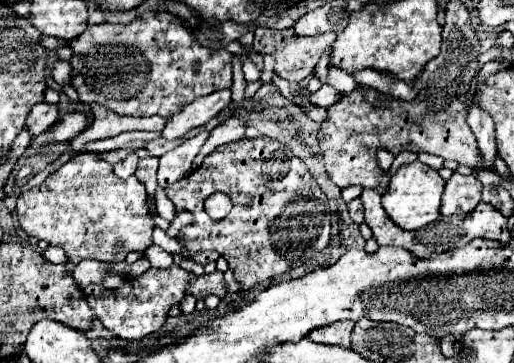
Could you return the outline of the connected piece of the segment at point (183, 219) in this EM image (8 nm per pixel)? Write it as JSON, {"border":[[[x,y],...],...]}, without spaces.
{"border":[[[180,212],[176,214],[174,220],[170,224],[169,229],[167,230],[166,234],[171,237],[175,238],[179,231],[185,226],[188,225],[193,219],[192,213],[189,212]]]}

